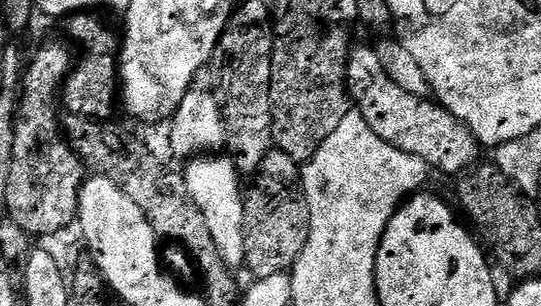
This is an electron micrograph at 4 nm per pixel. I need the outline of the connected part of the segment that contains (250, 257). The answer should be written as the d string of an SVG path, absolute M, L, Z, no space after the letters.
M269 150L262 160L256 187L244 199L245 262L253 279L286 274L296 265L310 236L310 212L300 180L301 167L286 152Z

